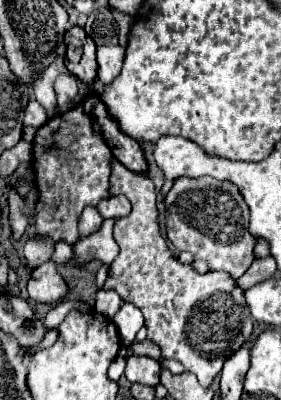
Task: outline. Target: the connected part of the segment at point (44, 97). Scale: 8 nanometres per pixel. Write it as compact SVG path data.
M50 64L48 68L44 68L44 72L38 72L36 74L36 80L32 80L32 90L34 90L34 98L46 108L48 112L48 118L56 116L56 96L54 96L54 80L58 76L58 70L56 70L56 64Z

